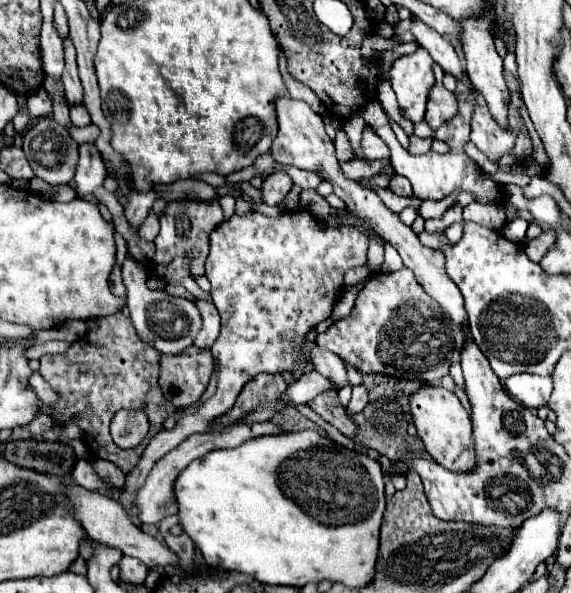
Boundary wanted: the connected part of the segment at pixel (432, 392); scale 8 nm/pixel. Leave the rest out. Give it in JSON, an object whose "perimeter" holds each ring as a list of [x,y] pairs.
{"perimeter":[[[424,385],[422,389],[410,395],[410,413],[418,429],[418,437],[424,441],[426,451],[436,463],[450,471],[468,471],[474,467],[474,445],[472,445],[472,427],[470,415],[462,407],[460,399],[442,387]]]}

